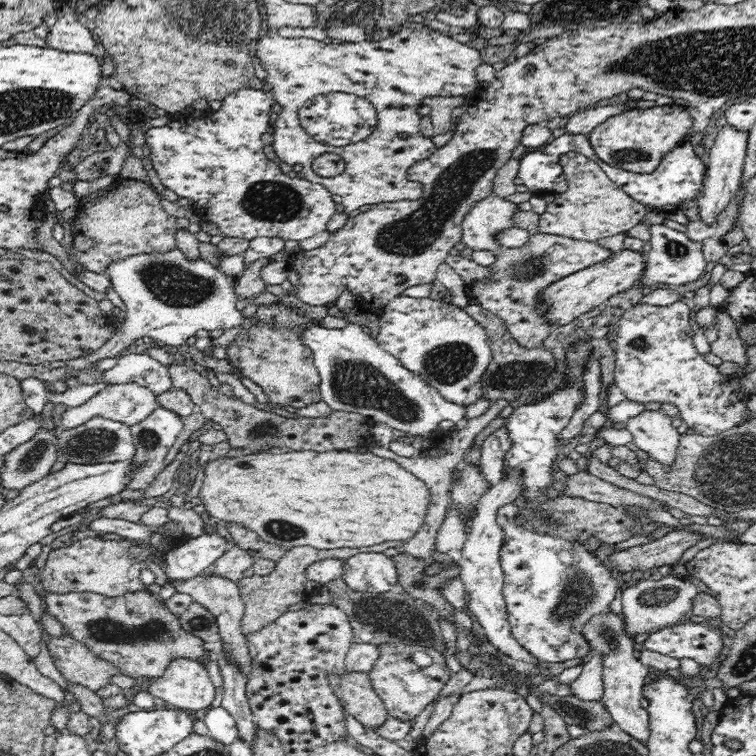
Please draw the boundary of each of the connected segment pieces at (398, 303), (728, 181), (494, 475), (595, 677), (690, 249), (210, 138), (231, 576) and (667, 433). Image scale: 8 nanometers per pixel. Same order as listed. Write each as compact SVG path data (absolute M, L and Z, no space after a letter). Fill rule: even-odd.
M402 294L385 304L379 319L380 328L375 339L380 347L400 360L404 368L421 376L428 385L436 388L446 401L467 407L484 397L482 374L492 362L491 348L484 327L464 309L429 297L412 298Z
M726 124L719 131L713 146L709 149L710 164L707 166L707 177L703 182L702 196L697 200L700 220L703 220L706 224L714 224L716 218L732 202L732 198L737 196L741 184L741 176L743 175L748 137L748 130L736 130L733 126Z
M506 426L490 434L481 444L479 466L490 486L497 485L504 477L504 456L508 454L512 439Z
M592 655L589 662L583 664L583 670L582 674L574 680L574 682L569 684L569 687L571 688L572 695L576 696L576 698L582 699L582 700L596 700L596 701L602 701L603 698L603 661L602 661L602 655Z
M664 224L650 225L649 231L650 251L646 253L644 274L639 280L645 286L644 293L649 291L650 286L656 286L656 284L678 286L700 278L707 264L701 251L701 242L692 242L683 232L670 229Z
M251 87L242 88L242 90L236 90L232 94L228 94L224 100L221 101L221 107L218 111L206 111L203 116L200 116L200 120L190 120L186 124L186 119L179 119L179 117L173 117L171 122L165 126L150 127L150 130L146 132L146 142L150 146L150 158L152 158L153 169L157 172L162 184L165 188L174 191L179 197L186 198L194 203L194 210L199 215L199 218L206 222L216 225L219 232L230 238L245 238L251 241L254 238L268 237L274 238L279 236L286 240L296 240L296 242L302 242L306 238L312 238L320 232L327 230L328 221L337 213L336 203L332 199L332 194L322 186L321 184L310 182L307 178L296 179L290 178L287 174L279 169L276 163L273 163L264 155L264 144L260 140L264 132L268 132L270 128L270 112L272 112L272 106L274 106L275 100L273 94L268 87L263 89L252 89Z
M237 545L227 550L220 558L217 558L208 568L203 570L205 576L221 576L228 580L237 581L242 578L242 572L250 569L255 563L255 558Z
M644 410L626 422L626 429L633 435L638 449L648 453L650 459L670 467L675 463L681 438L677 424L661 410Z

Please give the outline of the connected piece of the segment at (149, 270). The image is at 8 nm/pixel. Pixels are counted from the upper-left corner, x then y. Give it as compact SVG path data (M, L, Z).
M178 248L170 252L153 252L127 256L124 260L112 261L105 270L105 275L111 280L111 288L116 291L126 305L126 315L123 325L116 331L112 338L100 348L80 358L71 358L65 362L66 368L74 370L88 370L96 361L105 362L108 358L119 355L124 348L130 347L138 338L153 338L162 340L170 346L180 346L194 338L198 330L230 330L239 327L241 329L252 326L252 317L245 318L242 311L236 308L237 296L232 286L232 278L224 275L218 267L213 266L207 260L200 258L190 260Z

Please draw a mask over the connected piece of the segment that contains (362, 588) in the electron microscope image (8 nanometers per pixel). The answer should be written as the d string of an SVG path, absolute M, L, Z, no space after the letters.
M360 552L344 560L343 581L356 592L380 594L398 589L398 571L384 553Z

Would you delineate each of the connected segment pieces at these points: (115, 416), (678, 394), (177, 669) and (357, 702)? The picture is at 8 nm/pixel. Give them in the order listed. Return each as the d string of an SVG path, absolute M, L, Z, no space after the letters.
M137 383L114 384L103 389L102 392L98 392L82 406L68 407L62 414L62 426L66 430L70 430L76 428L76 426L86 424L94 416L102 416L108 420L122 422L128 427L132 427L144 421L158 407L157 397L150 389L144 388Z
M679 300L668 306L636 303L631 309L623 311L615 323L616 386L622 390L627 400L646 405L649 402L672 403L680 411L681 422L694 429L702 437L720 435L749 421L747 402L749 396L742 392L738 380L740 377L720 373L717 366L708 363L698 353L693 343L694 330L690 324L690 301Z
M190 659L172 660L164 675L152 682L147 690L174 709L185 709L195 715L207 710L216 694L205 665Z
M368 673L330 674L327 679L333 694L339 698L343 712L359 720L360 724L373 729L389 718L385 704L376 694Z

